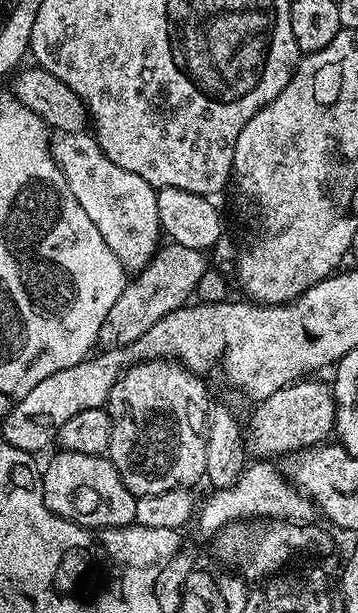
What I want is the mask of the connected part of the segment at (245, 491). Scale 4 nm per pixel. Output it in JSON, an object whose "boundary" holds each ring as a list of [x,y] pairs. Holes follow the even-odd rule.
{"boundary":[[[249,462],[240,472],[239,478],[236,479],[235,485],[230,490],[217,490],[212,493],[216,495],[209,497],[208,504],[204,508],[202,508],[203,506],[199,508],[200,527],[209,537],[223,531],[233,521],[252,521],[248,519],[254,518],[255,515],[264,515],[260,517],[268,521],[274,519],[312,521],[312,518],[317,518],[318,512],[312,500],[308,496],[300,494],[283,474],[276,475],[275,469],[268,464],[271,462],[252,462]],[[267,479],[272,479],[272,483],[264,483]]]}

